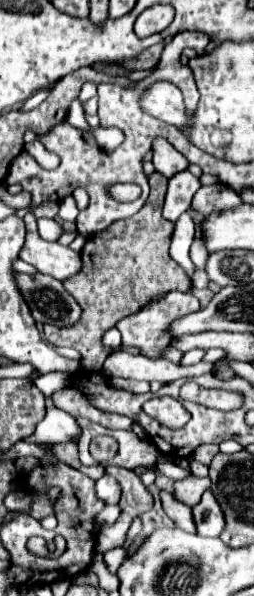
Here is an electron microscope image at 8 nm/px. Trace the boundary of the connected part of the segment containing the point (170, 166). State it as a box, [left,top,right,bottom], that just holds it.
[152,137,188,177]

